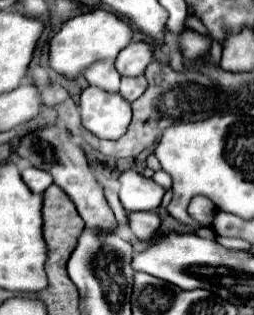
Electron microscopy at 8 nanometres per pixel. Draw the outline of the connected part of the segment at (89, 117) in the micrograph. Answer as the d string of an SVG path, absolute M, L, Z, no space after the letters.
M87 87L79 107L83 127L99 139L119 139L131 123L131 105L121 95L99 91L99 87Z

